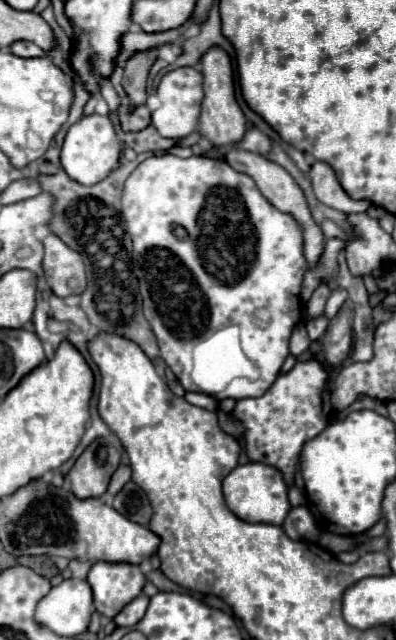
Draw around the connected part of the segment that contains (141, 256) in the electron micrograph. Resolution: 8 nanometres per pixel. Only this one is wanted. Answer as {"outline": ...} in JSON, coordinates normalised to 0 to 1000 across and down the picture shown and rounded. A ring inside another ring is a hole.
{"outline":[[[437,241],[381,244],[336,266],[316,284],[306,334],[336,375],[336,428],[356,447],[366,491],[376,459],[417,509],[417,525],[402,528],[407,559],[437,578],[457,603],[472,613],[503,613],[482,594],[482,550],[492,538],[508,534],[508,558],[518,558],[528,547],[561,542],[545,539],[548,516],[566,533],[566,514],[591,514],[596,508],[609,516],[609,541],[619,553],[649,566],[659,588],[649,594],[593,591],[558,613],[558,625],[609,625],[634,616],[669,616],[705,588],[730,553],[735,519],[765,494],[755,456],[775,416],[760,397],[760,359],[750,359],[750,347],[725,334],[710,334],[649,297],[624,272],[588,266],[563,250],[523,244],[452,247]]]}

